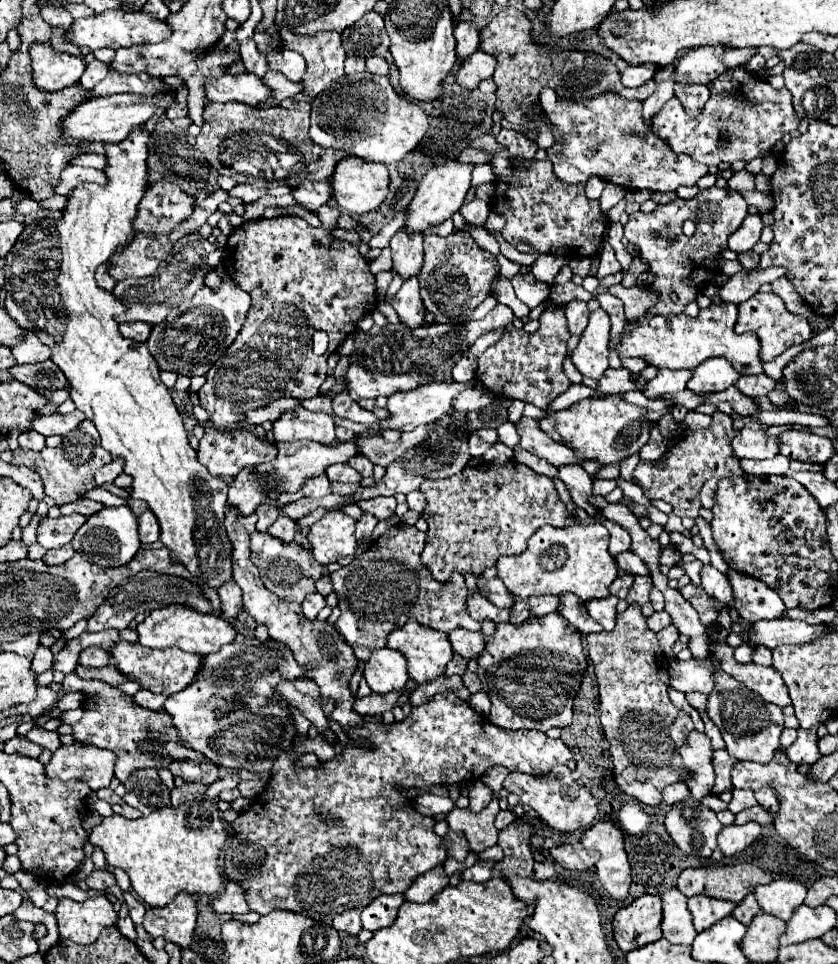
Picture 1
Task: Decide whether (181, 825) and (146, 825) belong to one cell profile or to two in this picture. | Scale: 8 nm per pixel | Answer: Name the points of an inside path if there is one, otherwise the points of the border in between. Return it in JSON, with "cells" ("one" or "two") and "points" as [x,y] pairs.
{"cells":"one","points":[[164,830]]}

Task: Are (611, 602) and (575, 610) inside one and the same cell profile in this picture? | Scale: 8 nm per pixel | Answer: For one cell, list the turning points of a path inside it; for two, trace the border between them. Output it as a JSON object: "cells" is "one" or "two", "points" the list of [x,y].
{"cells":"two","points":[[585,603],[585,606],[587,607],[589,614],[592,616],[592,619],[595,619],[596,623],[599,623],[600,627],[604,628],[604,631]]}

